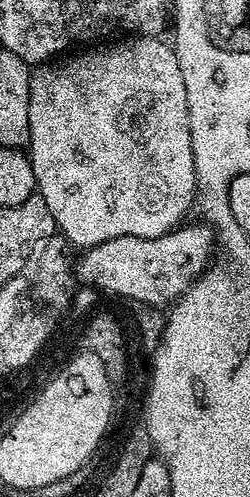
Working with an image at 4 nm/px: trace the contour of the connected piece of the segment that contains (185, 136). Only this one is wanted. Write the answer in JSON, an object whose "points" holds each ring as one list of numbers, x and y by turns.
{"points":[[126,35,121,39,110,39,105,43,71,52,61,59,37,66,30,75,28,127,30,128,28,156,34,172,37,196,42,197,44,203,48,203,48,211,52,211,57,232,65,237,71,246,89,247,108,243,108,239,121,237,143,237,144,239,165,237,167,233,183,224,182,216,195,204,198,184,194,170,194,152,188,123,188,95,184,87,184,75,180,75,180,63,176,63,173,48,167,42,165,45,158,37]]}

